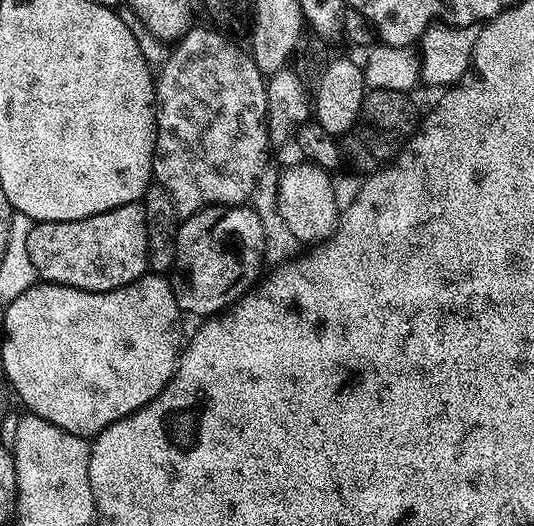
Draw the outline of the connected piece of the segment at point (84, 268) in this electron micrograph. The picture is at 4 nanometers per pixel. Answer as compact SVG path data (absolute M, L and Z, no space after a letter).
M140 203L124 204L115 210L107 210L103 214L95 214L91 218L83 218L82 220L42 220L34 223L33 229L27 237L26 244L28 257L31 258L31 263L35 266L37 275L42 281L51 284L62 284L79 292L116 292L123 286L135 282L140 276L146 275L148 269L147 222L145 221L144 210Z

